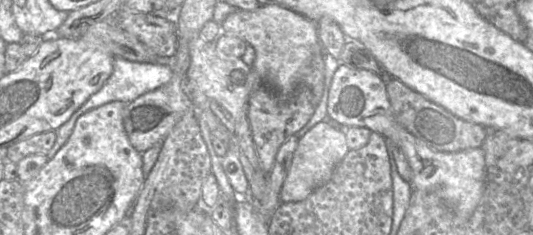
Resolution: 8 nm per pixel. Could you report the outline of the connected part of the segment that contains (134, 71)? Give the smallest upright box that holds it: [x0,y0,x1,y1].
[46,56,174,159]

